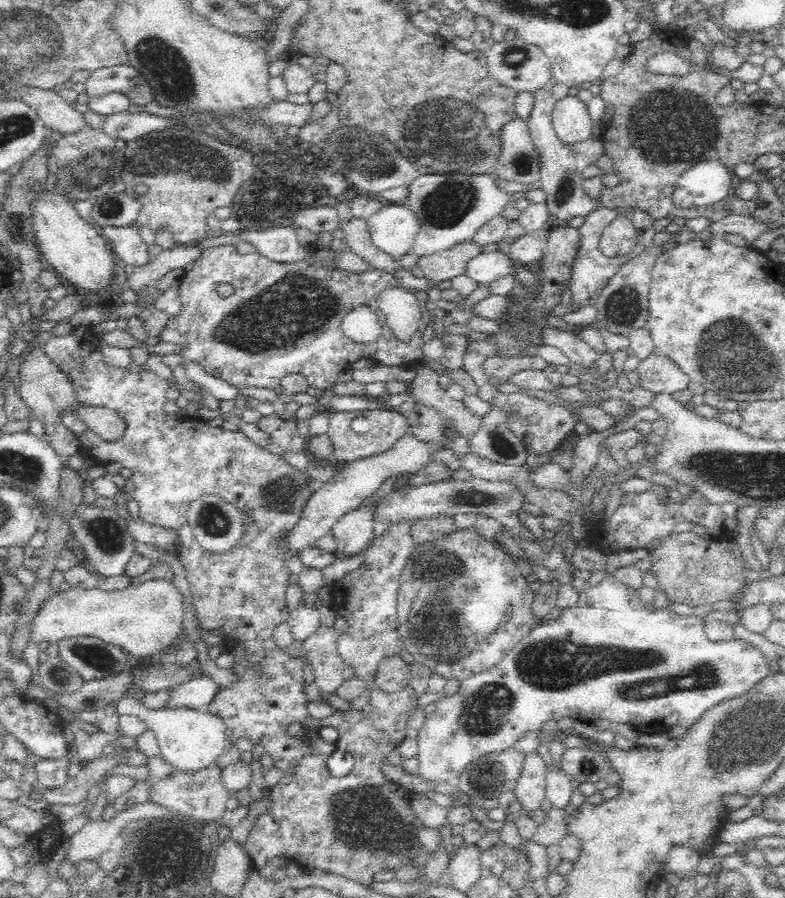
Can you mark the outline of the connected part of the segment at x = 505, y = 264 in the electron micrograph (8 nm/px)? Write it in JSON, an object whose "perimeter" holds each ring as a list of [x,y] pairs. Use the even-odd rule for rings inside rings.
{"perimeter":[[[505,250],[480,252],[465,264],[464,272],[477,286],[488,287],[494,280],[512,273],[515,263]]]}

